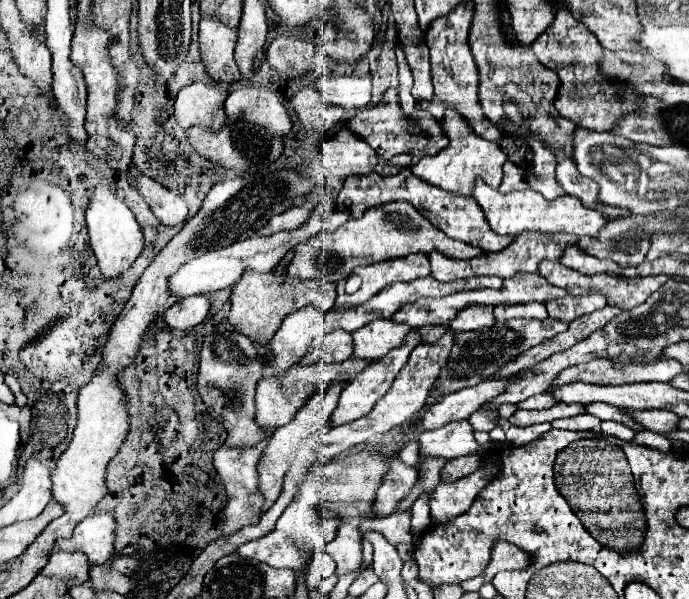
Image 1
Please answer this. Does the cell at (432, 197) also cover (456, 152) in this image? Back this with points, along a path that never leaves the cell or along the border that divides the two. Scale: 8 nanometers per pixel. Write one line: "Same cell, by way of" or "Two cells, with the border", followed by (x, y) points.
Two cells, with the border (413, 175), (419, 176), (422, 180), (425, 180), (425, 183), (431, 184), (433, 187), (441, 188), (441, 191), (449, 191), (465, 196)

